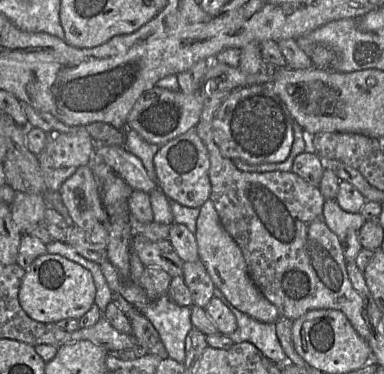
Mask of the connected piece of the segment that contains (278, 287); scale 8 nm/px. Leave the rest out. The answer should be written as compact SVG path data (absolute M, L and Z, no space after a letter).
M214 91L205 99L194 130L209 153L209 200L213 202L223 227L240 247L252 281L277 307L280 316L296 320L315 309L339 310L368 342L363 301L350 281L342 242L325 222L325 198L320 188L292 171L240 171L215 144L213 119L230 93Z

